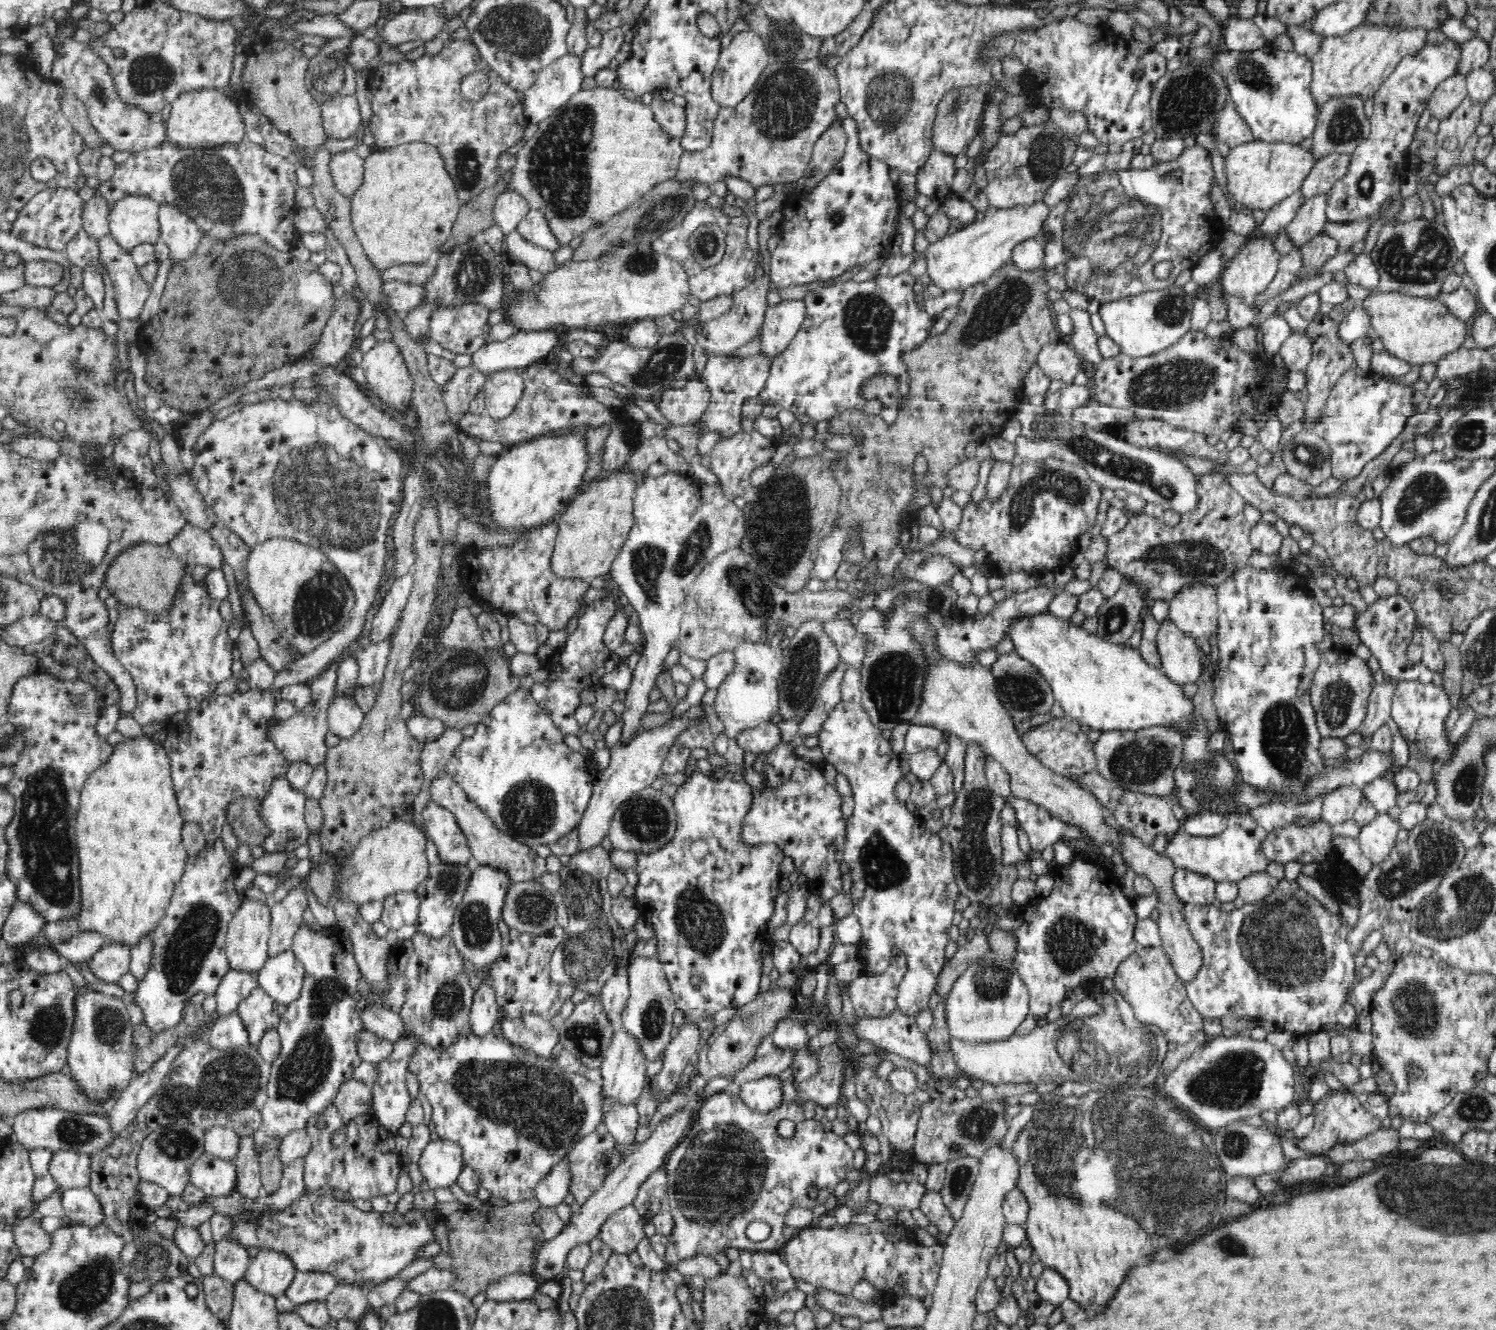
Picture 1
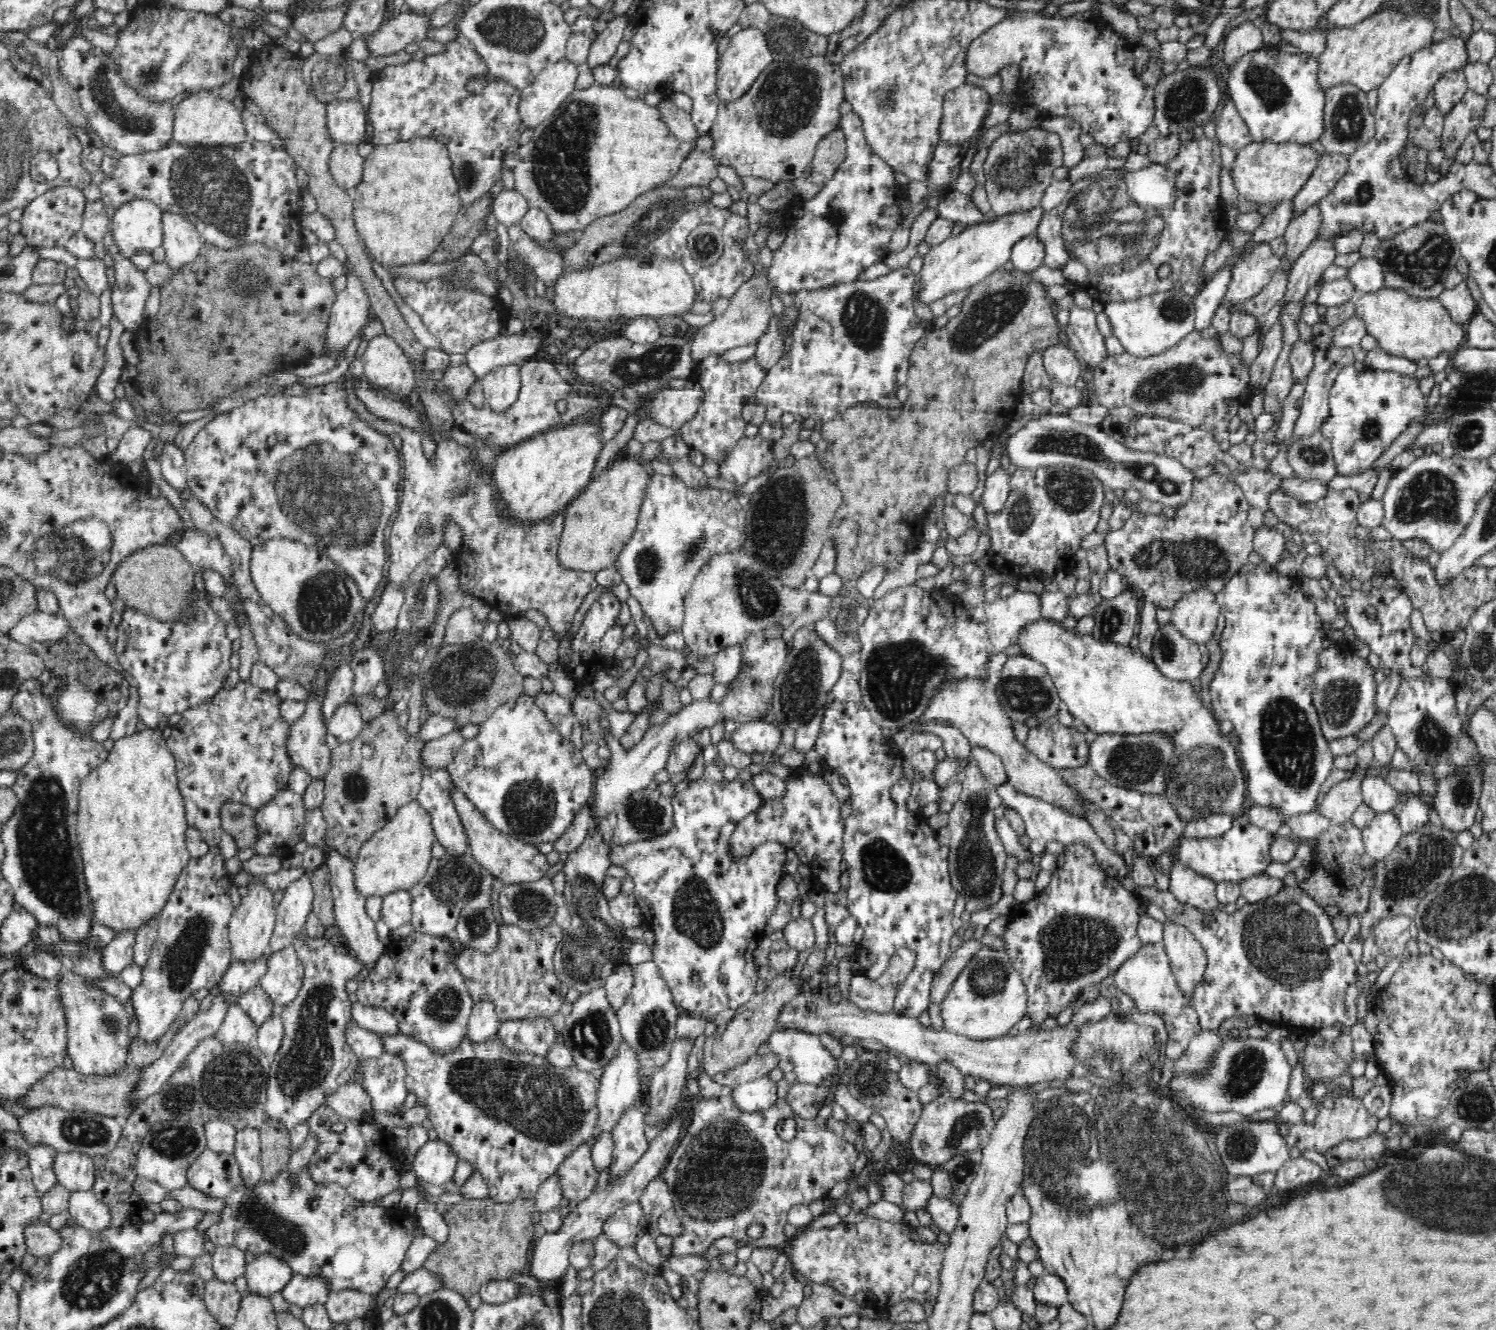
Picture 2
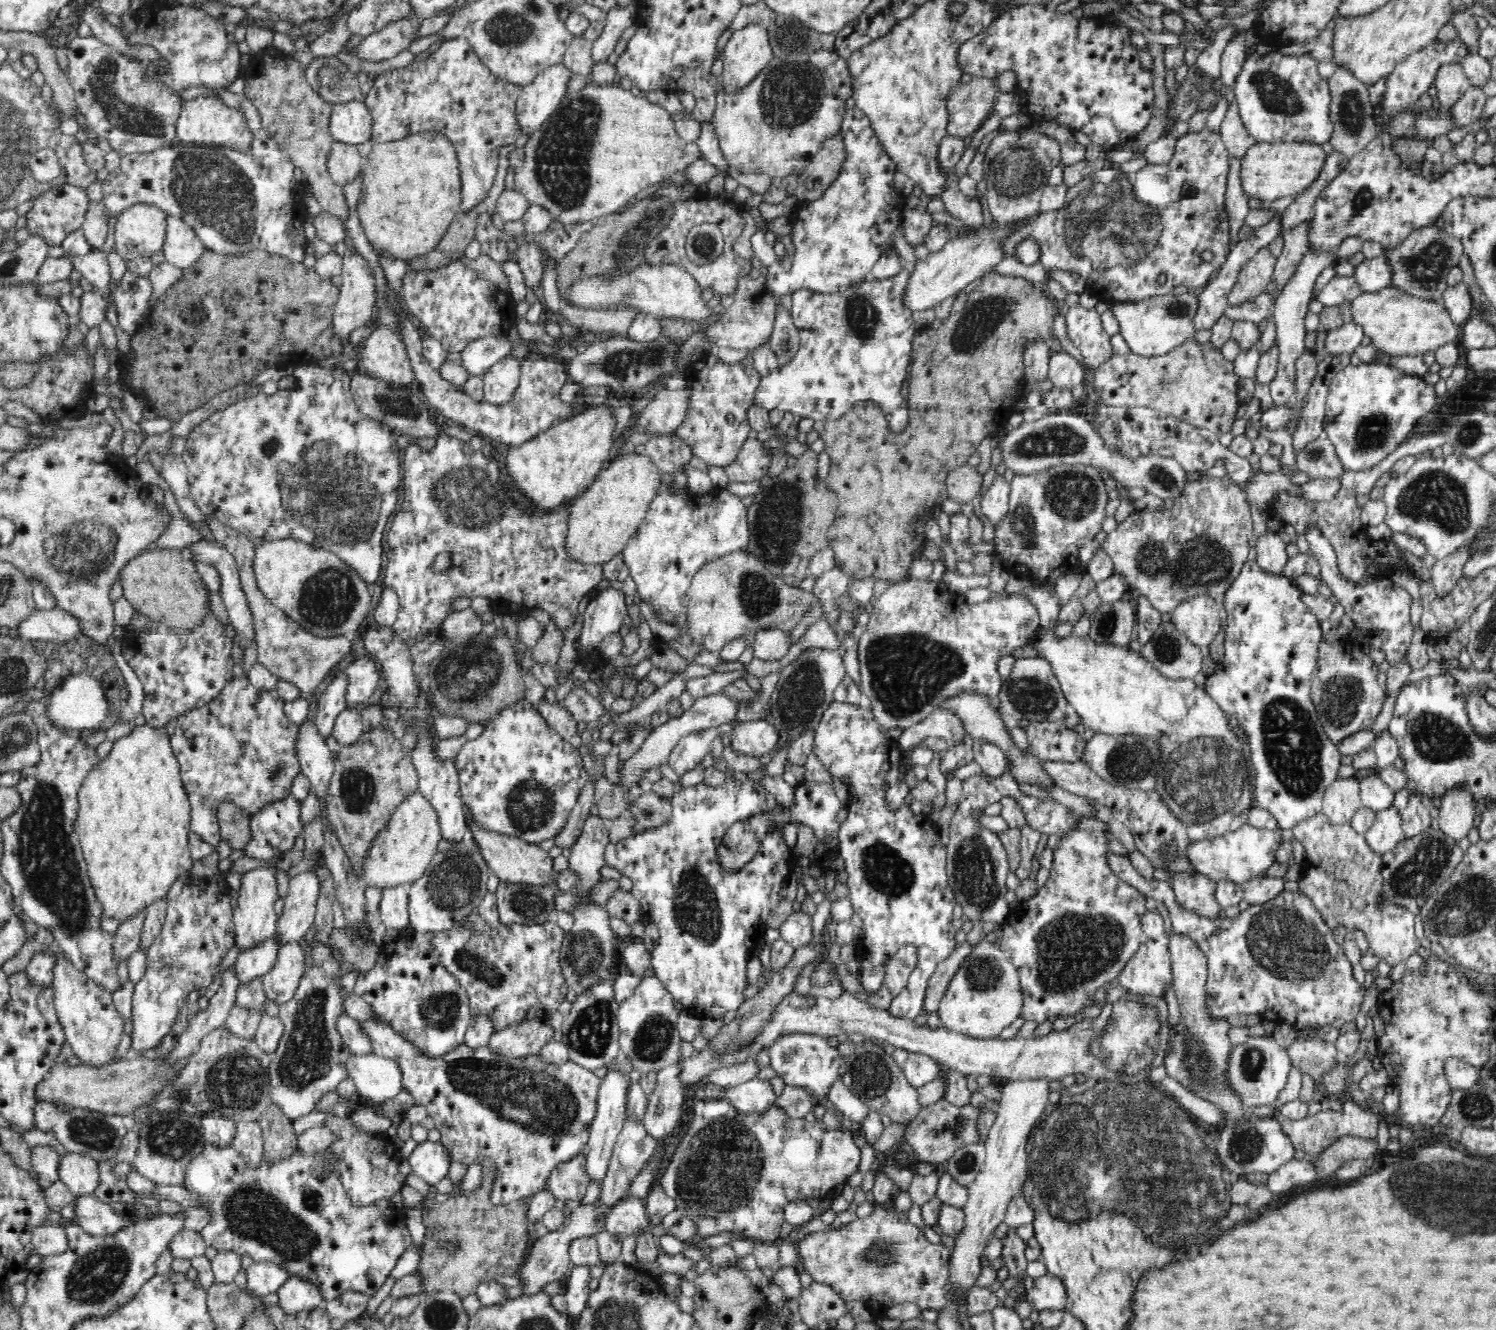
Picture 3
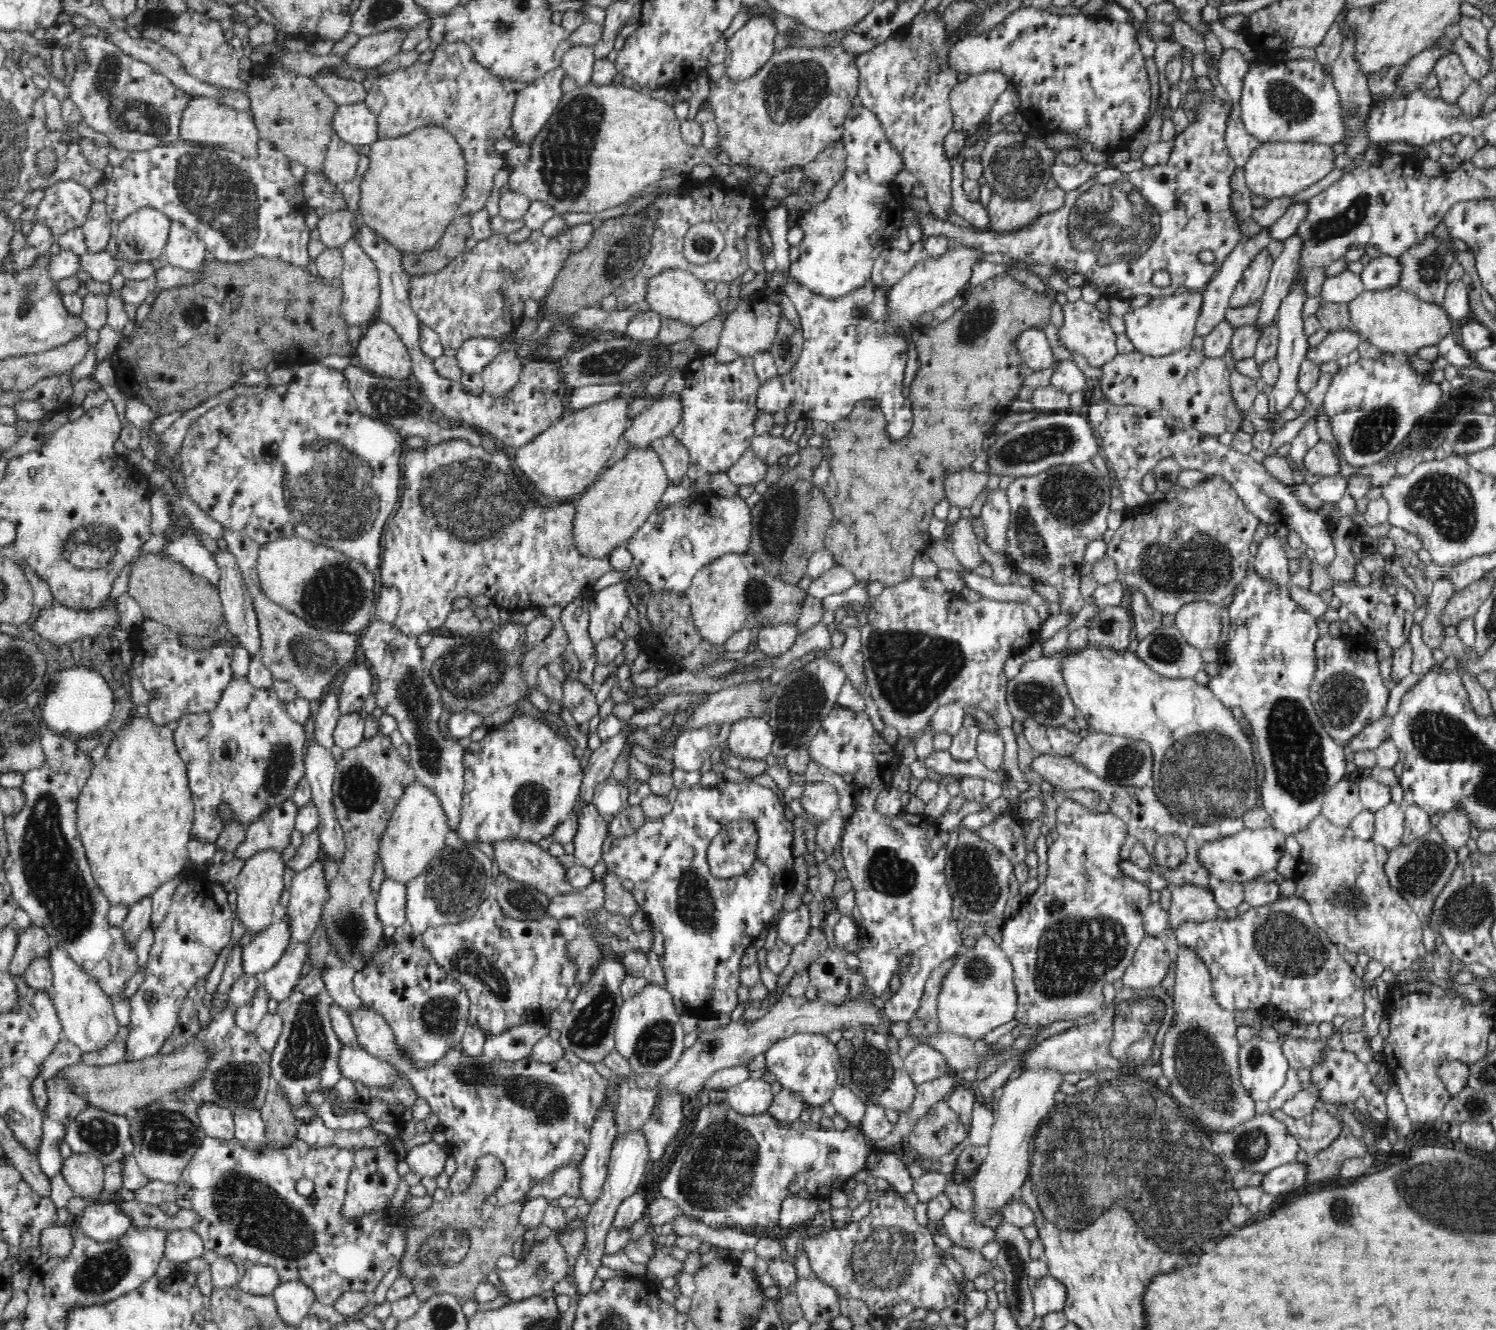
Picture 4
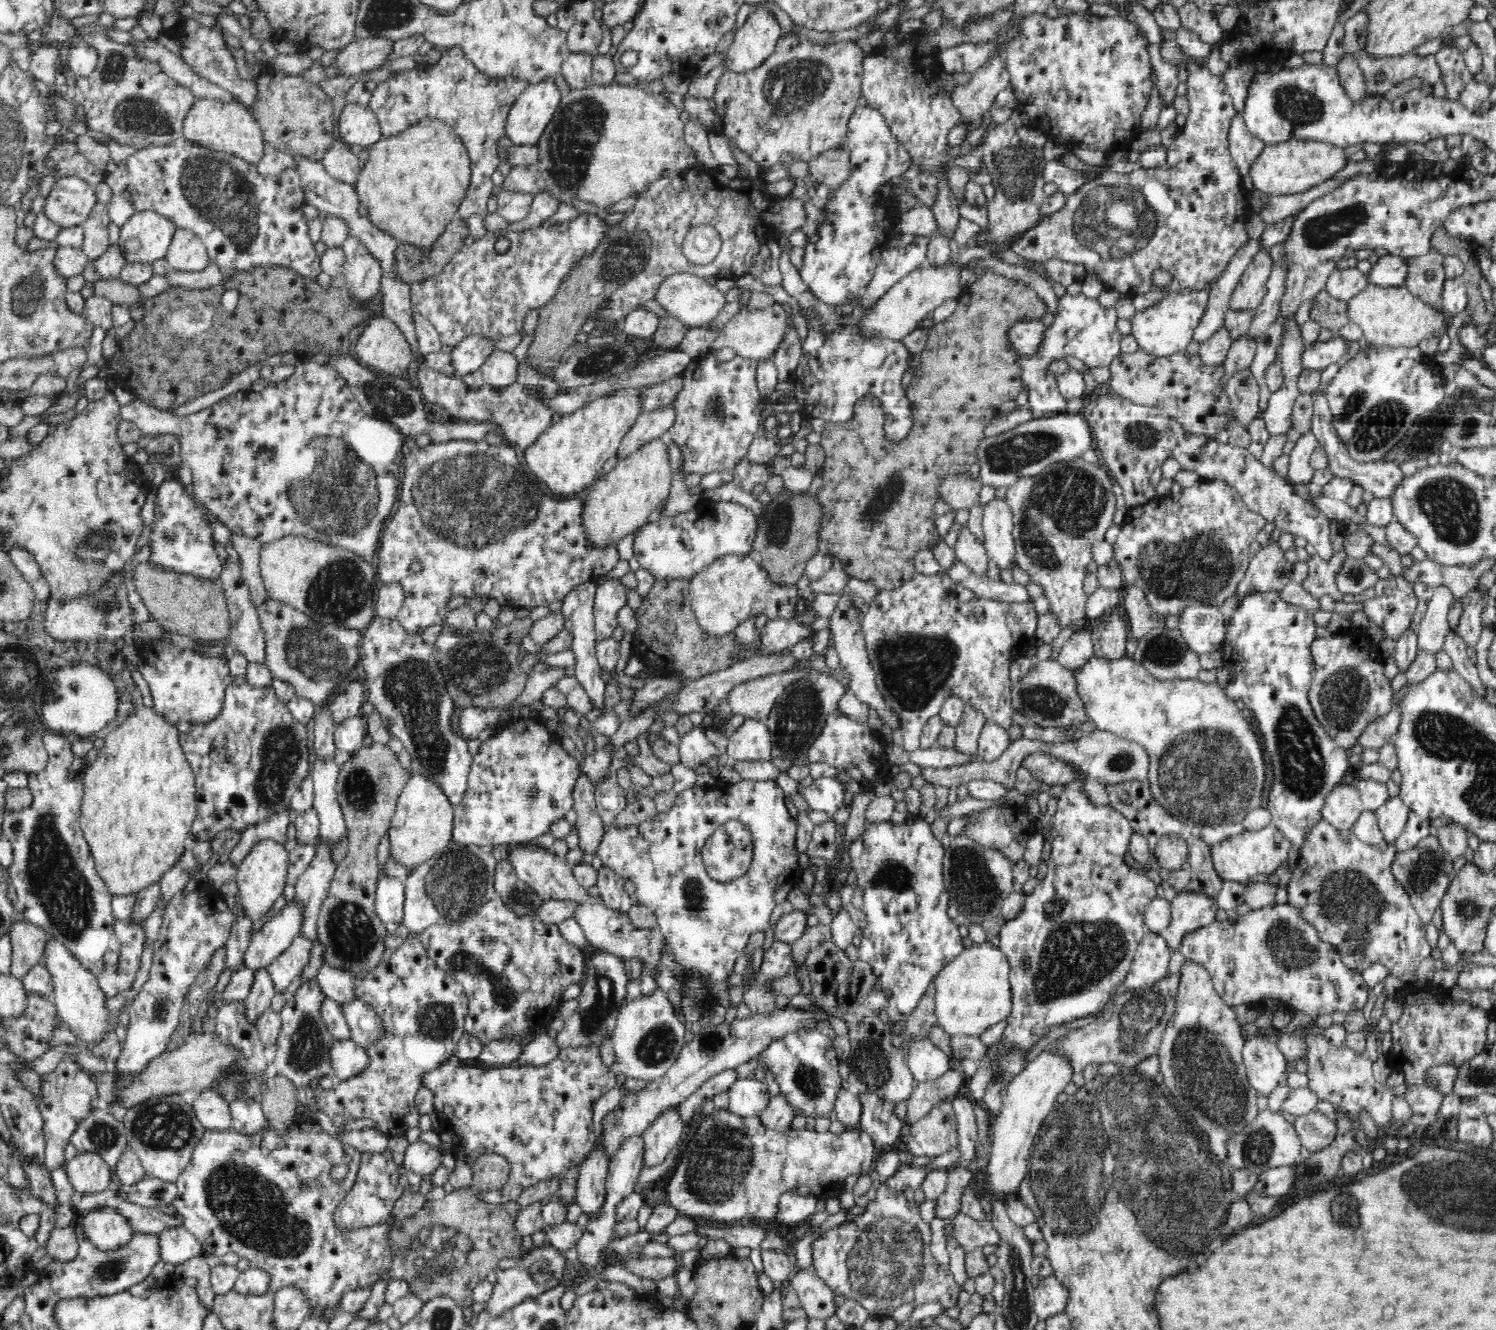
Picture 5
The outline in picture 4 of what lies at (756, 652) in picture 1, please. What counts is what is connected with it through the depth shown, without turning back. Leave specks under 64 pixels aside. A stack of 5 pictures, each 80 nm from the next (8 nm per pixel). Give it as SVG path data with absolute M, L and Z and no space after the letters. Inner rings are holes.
M796 623L768 625L758 633L757 648L769 657L777 657L792 648L797 636Z

